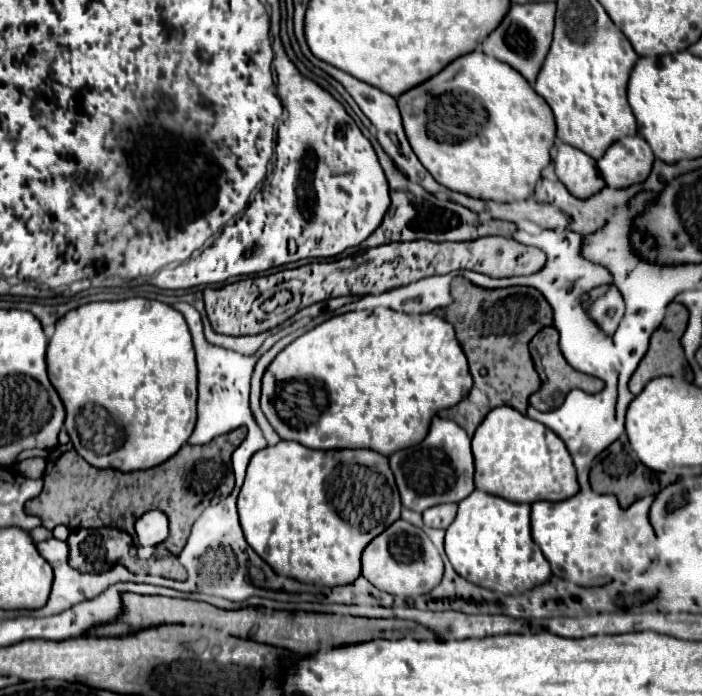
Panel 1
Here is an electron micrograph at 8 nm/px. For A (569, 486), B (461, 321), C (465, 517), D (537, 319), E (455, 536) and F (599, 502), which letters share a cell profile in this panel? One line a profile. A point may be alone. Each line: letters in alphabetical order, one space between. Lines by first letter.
A
B D
C E
F

